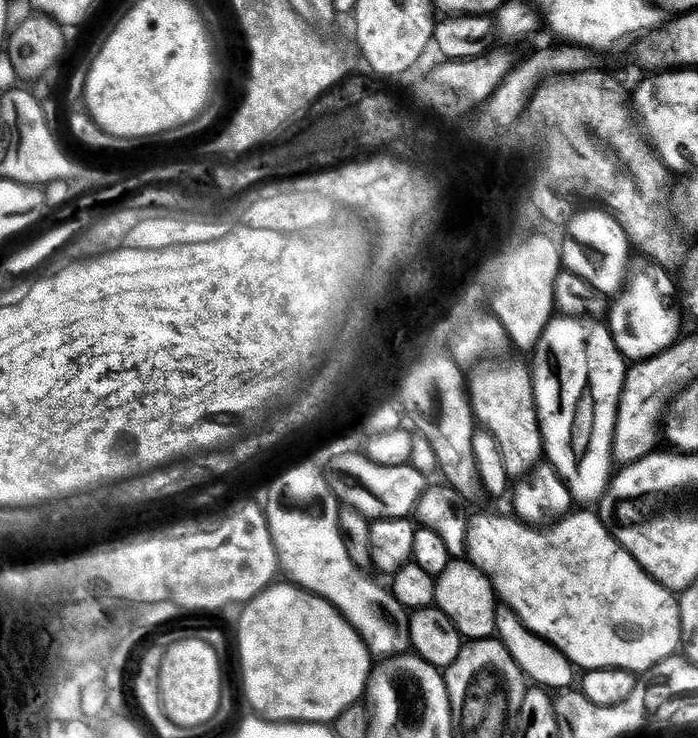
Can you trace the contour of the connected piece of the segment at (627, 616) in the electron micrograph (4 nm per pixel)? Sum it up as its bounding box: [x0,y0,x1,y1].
[467,510,682,674]

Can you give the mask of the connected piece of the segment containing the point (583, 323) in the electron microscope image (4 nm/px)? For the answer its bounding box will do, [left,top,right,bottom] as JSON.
[530,318,626,506]

